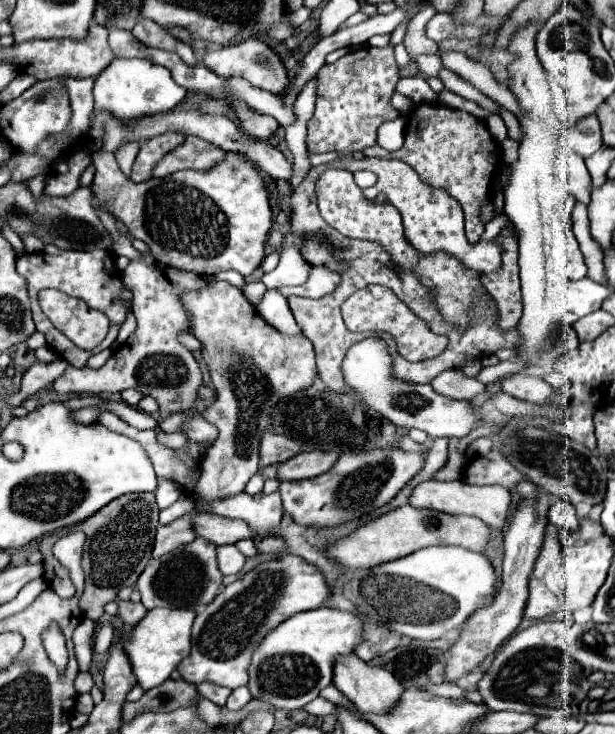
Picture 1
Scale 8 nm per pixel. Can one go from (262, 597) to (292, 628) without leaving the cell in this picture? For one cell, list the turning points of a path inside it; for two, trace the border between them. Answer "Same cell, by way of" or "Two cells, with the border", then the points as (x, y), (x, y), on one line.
Two cells, with the border (251, 664), (252, 656), (263, 642), (263, 639), (282, 622), (291, 618), (294, 614), (308, 610), (312, 611), (324, 606)

